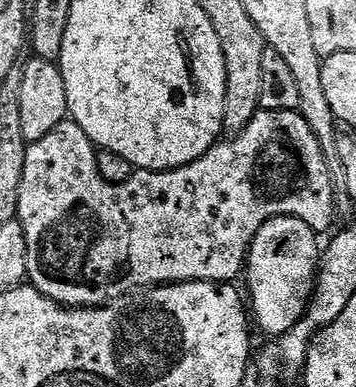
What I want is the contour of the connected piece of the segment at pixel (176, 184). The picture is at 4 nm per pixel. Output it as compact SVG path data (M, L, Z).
M258 110L257 115L238 132L226 140L218 141L199 160L174 170L137 170L123 184L111 184L103 180L97 163L98 147L72 120L60 122L43 140L28 143L23 164L23 180L19 184L16 221L23 224L23 236L27 236L27 272L28 281L39 292L63 306L108 306L125 294L134 293L138 288L167 286L178 282L227 282L242 277L247 266L249 248L253 238L273 218L298 218L311 229L324 232L332 231L333 217L337 214L337 194L333 191L333 174L329 171L329 162L325 159L323 143L315 136L311 124L296 110Z

